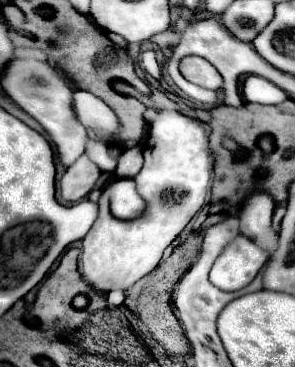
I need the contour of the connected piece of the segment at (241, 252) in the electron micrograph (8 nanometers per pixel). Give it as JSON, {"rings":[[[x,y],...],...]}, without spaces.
{"rings":[[[237,235],[217,257],[209,279],[221,291],[239,291],[255,279],[267,259],[269,253],[261,245]]]}

